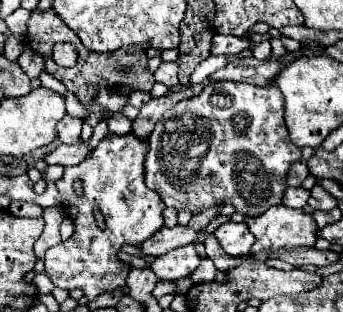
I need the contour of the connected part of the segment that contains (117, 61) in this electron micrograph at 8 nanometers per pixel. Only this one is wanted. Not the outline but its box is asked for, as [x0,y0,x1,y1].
[36,21,154,103]

